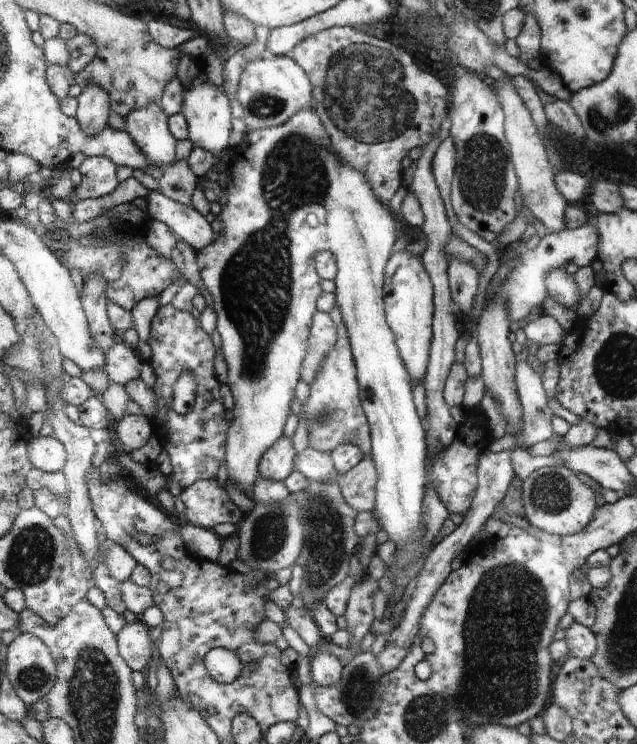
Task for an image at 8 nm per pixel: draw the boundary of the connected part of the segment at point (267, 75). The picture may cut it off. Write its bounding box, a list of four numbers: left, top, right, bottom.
[236,56,314,128]

